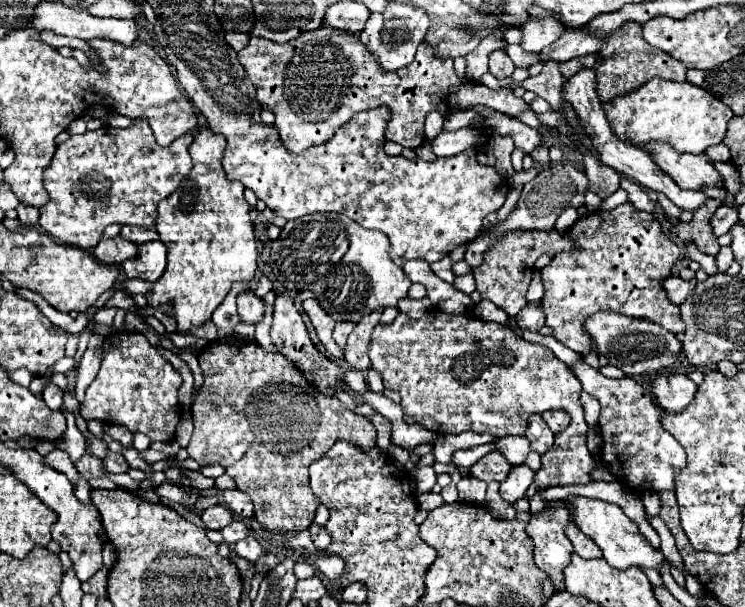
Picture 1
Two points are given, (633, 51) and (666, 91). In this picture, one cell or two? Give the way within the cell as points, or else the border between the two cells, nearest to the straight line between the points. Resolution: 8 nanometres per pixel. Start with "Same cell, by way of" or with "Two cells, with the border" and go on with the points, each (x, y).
Two cells, with the border (602, 103), (612, 102), (617, 96), (624, 96), (629, 92), (634, 92), (653, 78), (662, 78), (663, 80), (675, 82), (686, 81)

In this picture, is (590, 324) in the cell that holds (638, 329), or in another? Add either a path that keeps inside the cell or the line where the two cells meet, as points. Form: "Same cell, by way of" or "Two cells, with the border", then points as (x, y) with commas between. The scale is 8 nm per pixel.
Same cell, by way of (619, 324)

